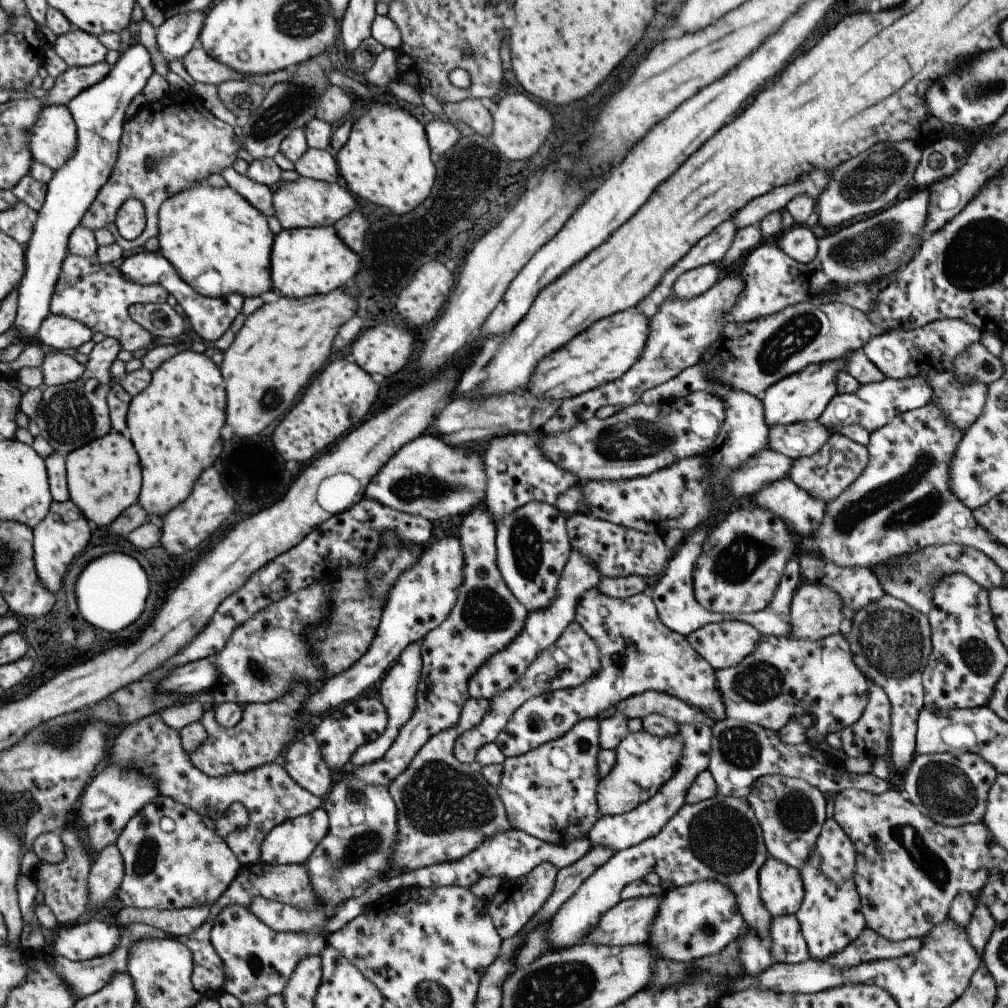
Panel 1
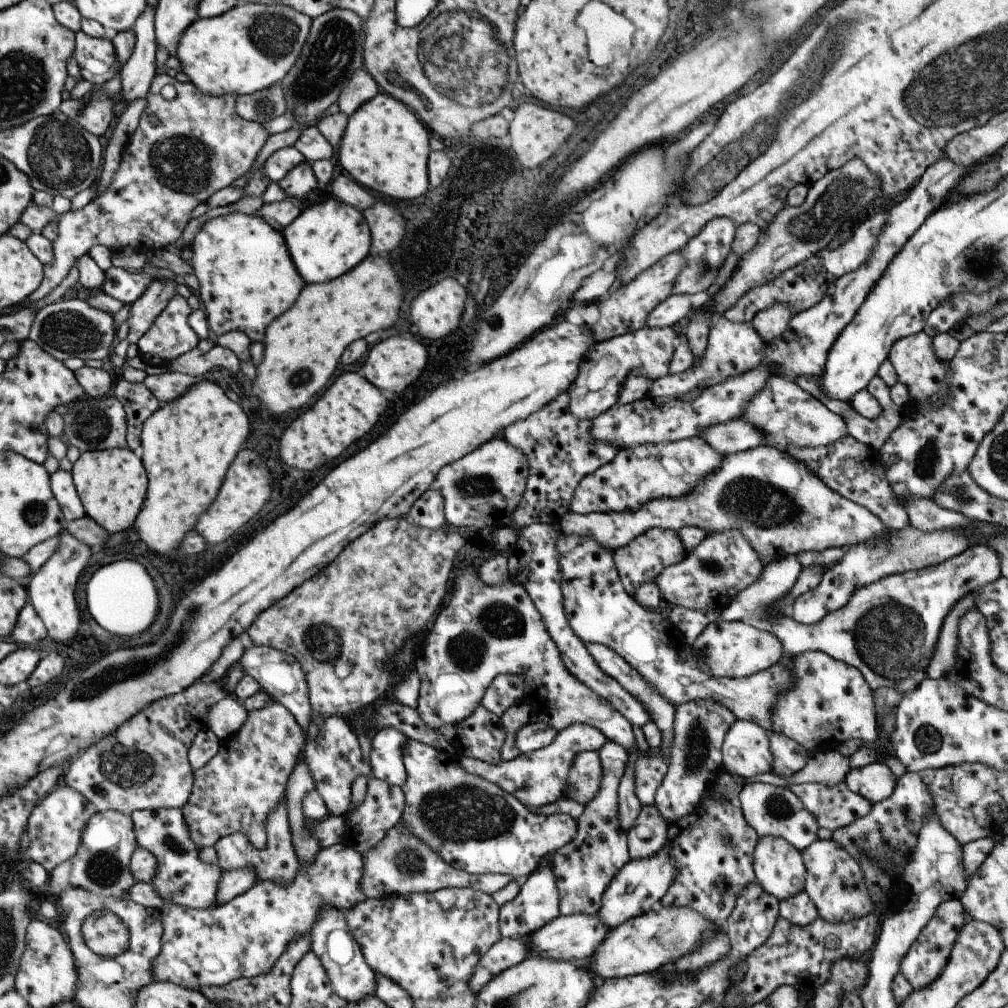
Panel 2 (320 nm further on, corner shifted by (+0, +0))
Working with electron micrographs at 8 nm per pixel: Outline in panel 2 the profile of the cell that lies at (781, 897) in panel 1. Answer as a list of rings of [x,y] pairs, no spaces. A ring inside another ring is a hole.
[[[758,838],[753,850],[752,870],[754,882],[761,886],[761,890],[778,902],[794,897],[804,891],[804,877],[806,871],[801,860],[801,854],[793,846],[779,838]]]

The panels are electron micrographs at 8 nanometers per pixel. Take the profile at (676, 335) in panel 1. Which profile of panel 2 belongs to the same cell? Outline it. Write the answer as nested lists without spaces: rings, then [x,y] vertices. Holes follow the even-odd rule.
[[[647,326],[595,343],[594,347],[586,350],[576,370],[574,382],[571,382],[566,392],[569,414],[579,420],[592,421],[595,416],[614,406],[621,384],[631,371],[637,371],[653,380],[667,376],[668,363],[677,344],[678,338],[673,327],[659,329]]]

